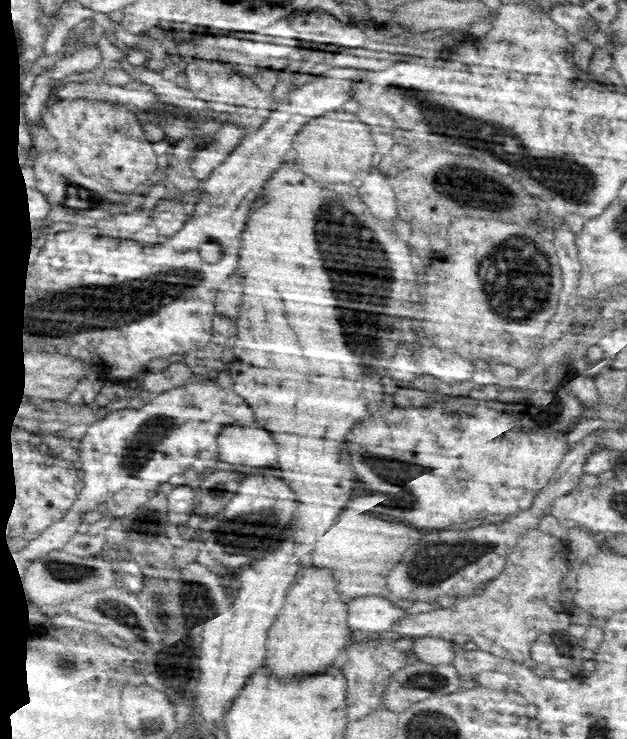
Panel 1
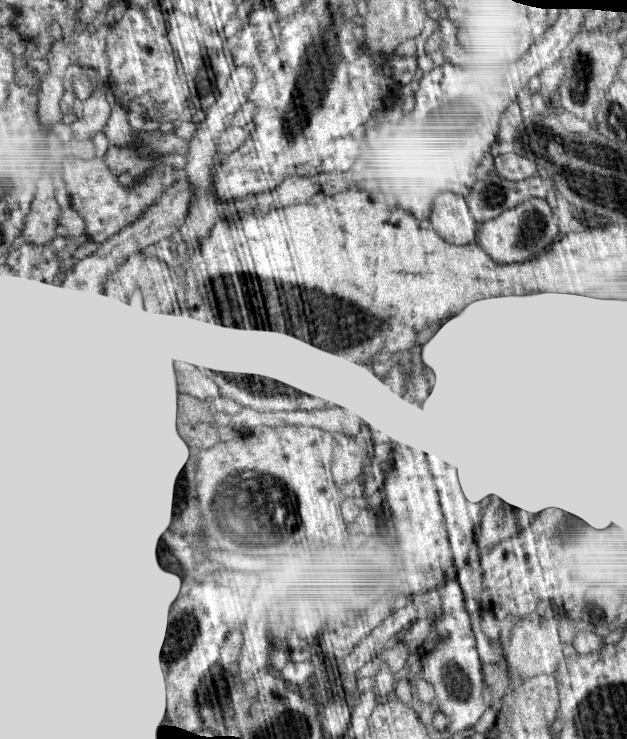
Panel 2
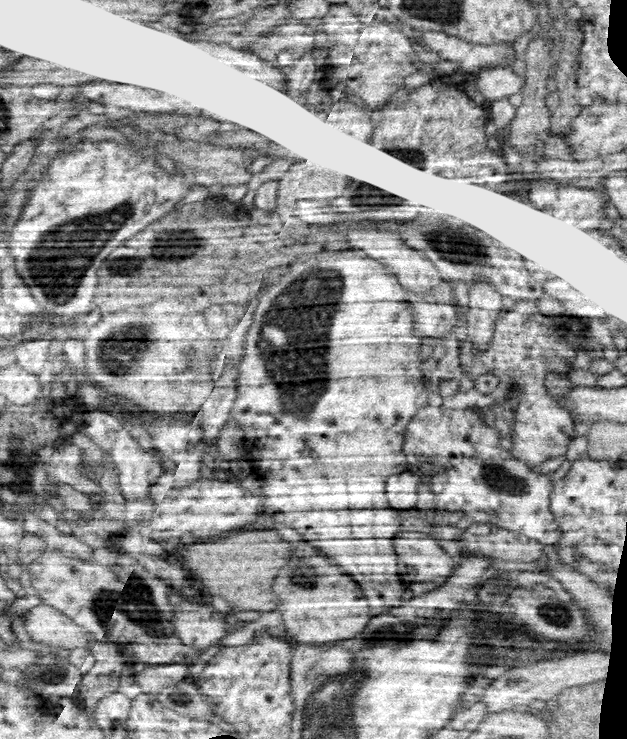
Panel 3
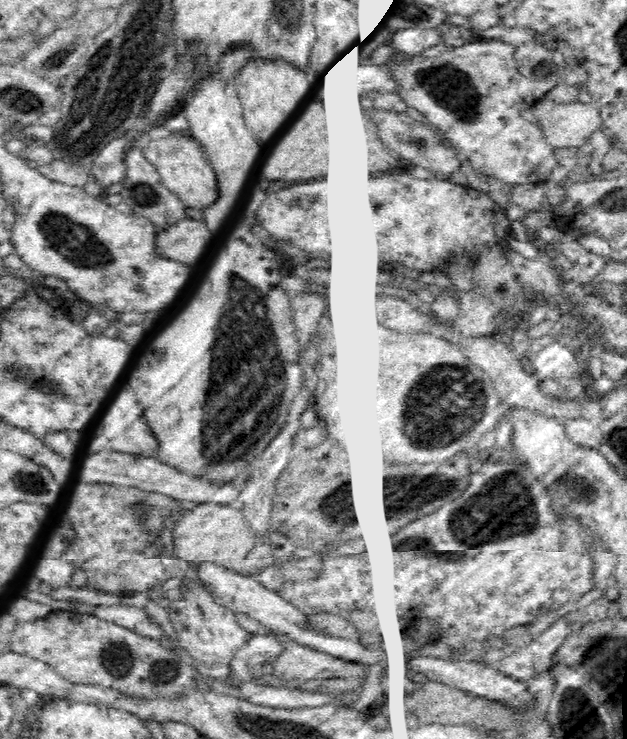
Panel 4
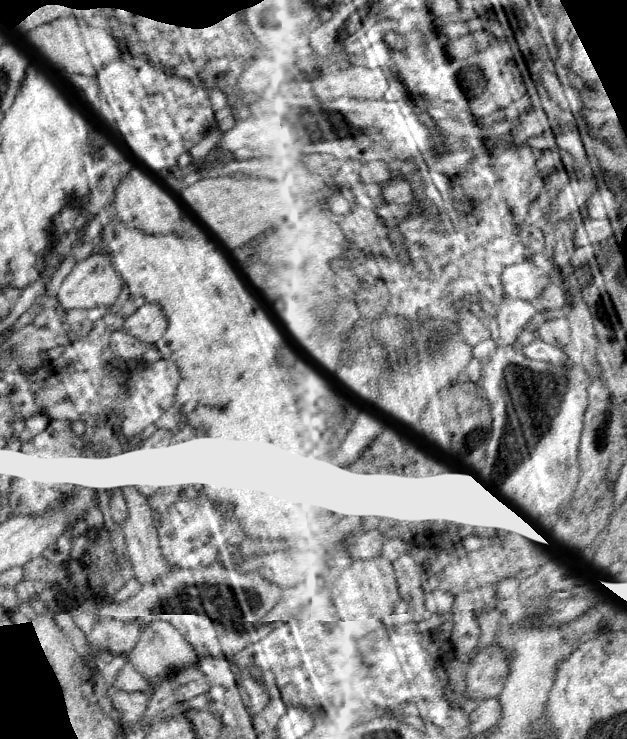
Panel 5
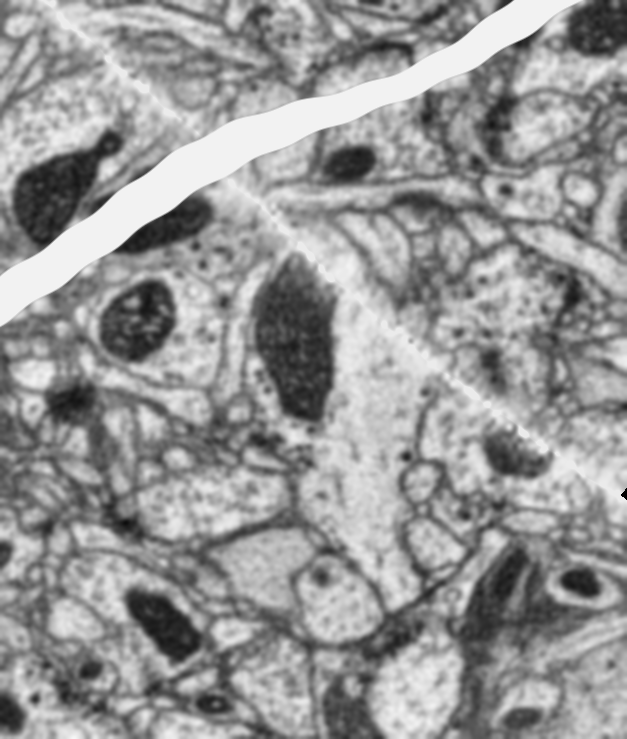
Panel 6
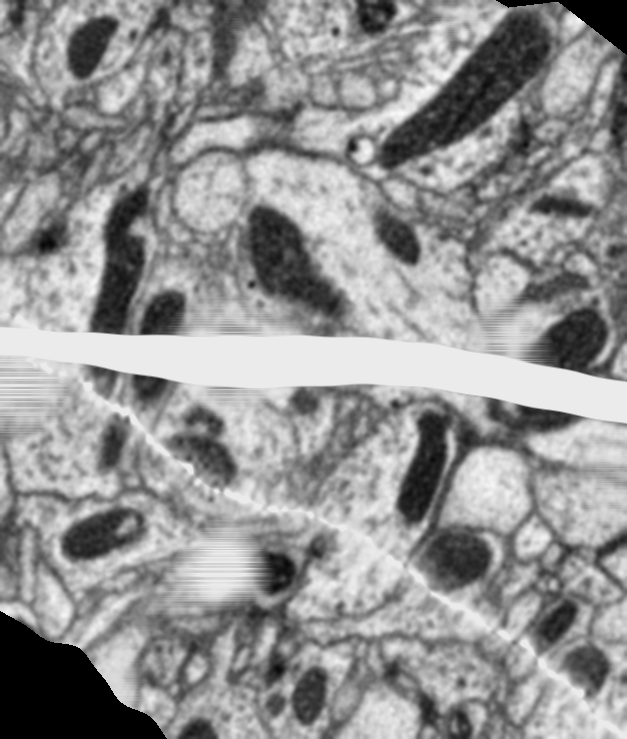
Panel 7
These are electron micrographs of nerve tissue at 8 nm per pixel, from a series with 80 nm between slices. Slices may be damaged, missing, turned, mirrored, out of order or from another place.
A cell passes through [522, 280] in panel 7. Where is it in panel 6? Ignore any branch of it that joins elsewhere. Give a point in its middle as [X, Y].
[423, 481]

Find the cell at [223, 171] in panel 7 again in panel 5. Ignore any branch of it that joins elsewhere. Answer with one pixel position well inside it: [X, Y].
[365, 593]

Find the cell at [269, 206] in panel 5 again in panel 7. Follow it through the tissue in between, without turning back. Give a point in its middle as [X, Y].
[492, 487]

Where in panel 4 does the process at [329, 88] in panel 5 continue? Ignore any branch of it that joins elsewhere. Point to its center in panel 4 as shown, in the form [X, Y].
[568, 125]

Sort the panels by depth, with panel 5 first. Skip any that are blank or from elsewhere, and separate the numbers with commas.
5, 3, 6, 4, 2, 1, 7

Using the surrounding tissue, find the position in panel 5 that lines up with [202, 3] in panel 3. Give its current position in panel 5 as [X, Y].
[599, 657]

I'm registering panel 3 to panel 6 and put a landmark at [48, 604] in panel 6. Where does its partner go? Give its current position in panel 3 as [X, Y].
[22, 610]

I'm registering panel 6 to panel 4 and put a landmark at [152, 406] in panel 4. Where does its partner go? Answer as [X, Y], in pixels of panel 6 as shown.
[362, 268]

